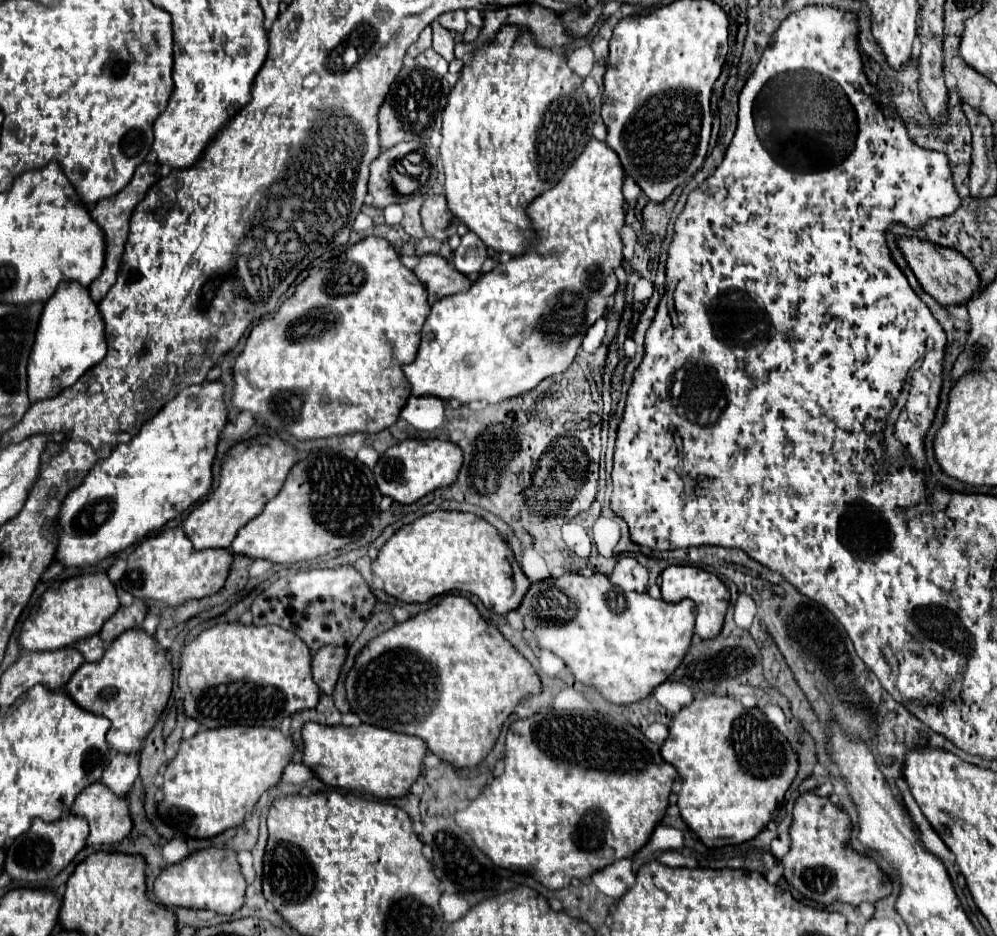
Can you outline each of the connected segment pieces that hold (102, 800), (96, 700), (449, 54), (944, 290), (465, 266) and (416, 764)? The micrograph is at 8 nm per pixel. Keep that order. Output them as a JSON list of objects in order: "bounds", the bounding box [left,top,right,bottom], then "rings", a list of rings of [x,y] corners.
[{"bounds":[73,784,131,846],"rings":[[[91,784],[79,798],[75,798],[73,814],[89,822],[87,846],[119,844],[131,832],[131,818],[125,798],[115,798],[111,790]]]},{"bounds":[65,630,173,754],"rings":[[[127,630],[127,634],[115,638],[99,662],[85,662],[71,676],[65,690],[77,706],[113,722],[107,732],[109,750],[119,754],[137,754],[141,750],[141,742],[165,710],[171,684],[173,668],[165,660],[165,650],[161,650],[143,630]]]},{"bounds":[433,22,453,62],"rings":[[[433,22],[433,50],[439,52],[447,62],[451,62],[453,56],[453,34],[445,30],[439,22]]]},{"bounds":[895,236,979,306],"rings":[[[897,236],[895,240],[897,240],[897,246],[899,246],[903,258],[907,260],[907,264],[911,266],[919,284],[923,286],[923,290],[927,294],[931,294],[941,306],[967,302],[971,298],[971,294],[975,294],[979,290],[979,274],[975,272],[971,262],[967,258],[963,258],[963,254],[959,254],[951,248],[943,248],[939,244],[915,238],[915,236]]]},{"bounds":[453,232,489,276],"rings":[[[467,232],[461,238],[459,248],[453,252],[453,266],[465,276],[473,276],[481,272],[481,266],[487,258],[489,250],[483,246],[483,242],[475,234]]]},{"bounds":[301,722,427,798],"rings":[[[305,722],[301,738],[303,764],[321,782],[333,788],[365,792],[377,798],[405,796],[409,792],[409,786],[421,774],[421,760],[427,752],[425,742],[421,742],[421,738],[417,736],[373,728],[369,724],[351,728]]]}]

